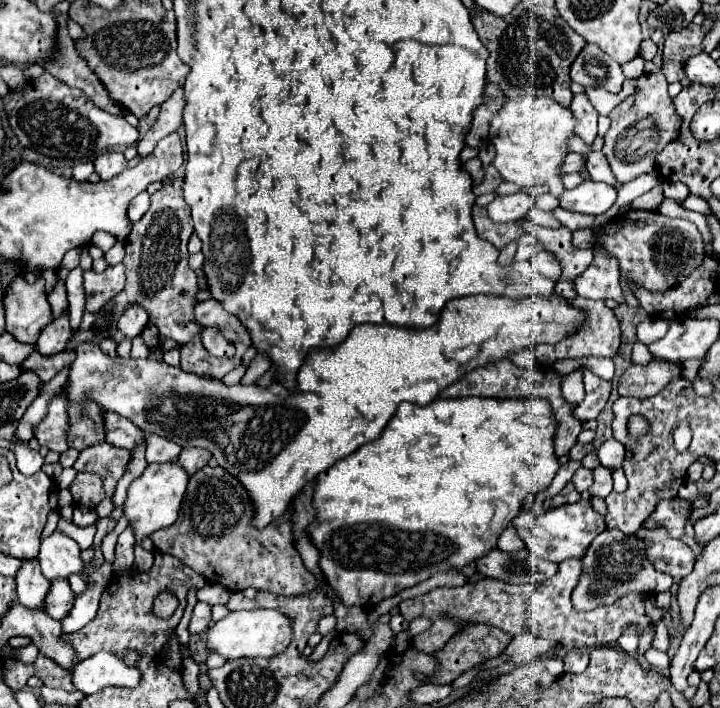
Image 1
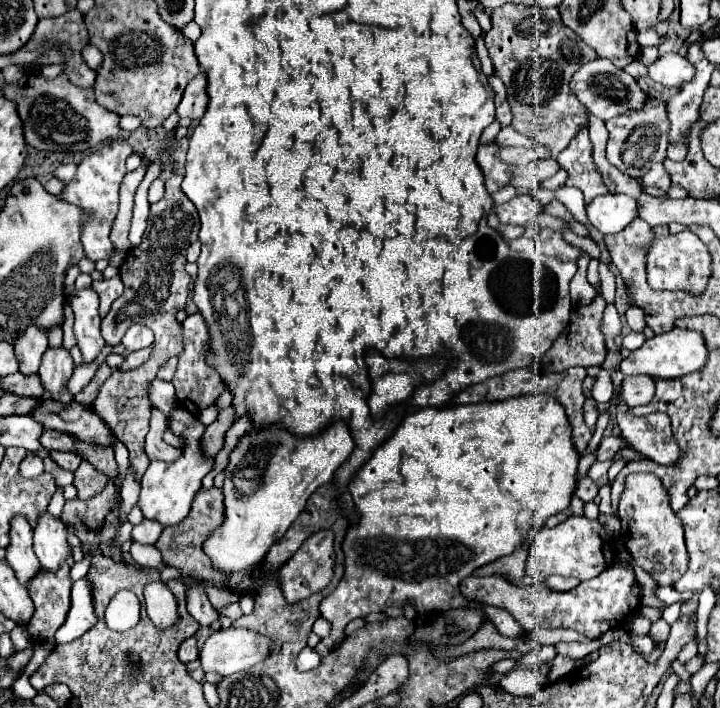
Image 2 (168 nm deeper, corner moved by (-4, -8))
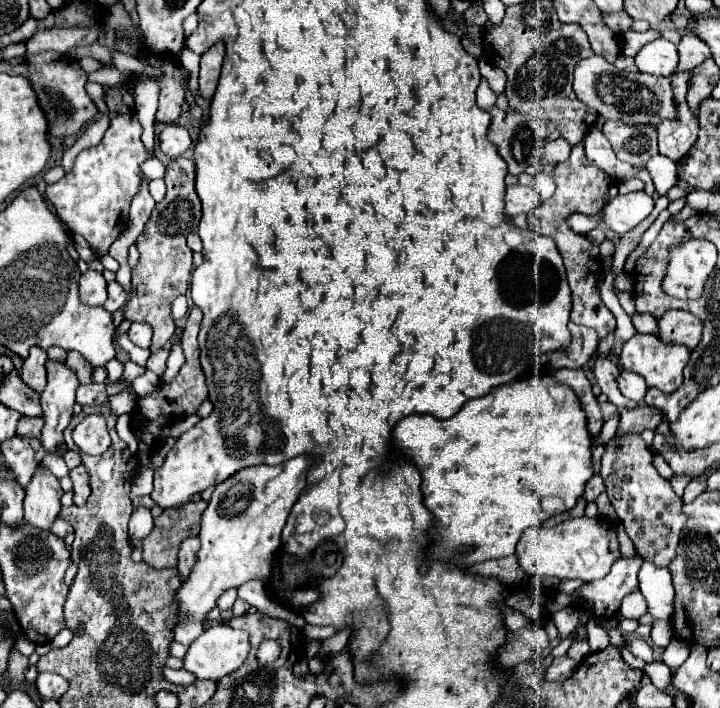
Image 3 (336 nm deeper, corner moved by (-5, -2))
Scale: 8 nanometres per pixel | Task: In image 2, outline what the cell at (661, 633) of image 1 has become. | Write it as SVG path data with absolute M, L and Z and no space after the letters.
M660 619L651 624L649 636L657 644L661 641L666 641L668 639L670 632L670 625L663 619Z

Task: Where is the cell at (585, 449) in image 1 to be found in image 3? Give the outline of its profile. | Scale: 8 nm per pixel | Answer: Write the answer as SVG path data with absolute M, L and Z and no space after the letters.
M635 407L635 409L625 409L627 417L623 417L623 411L619 411L621 421L619 421L619 435L623 433L641 433L645 429L657 429L659 423L663 423L663 411L655 407Z

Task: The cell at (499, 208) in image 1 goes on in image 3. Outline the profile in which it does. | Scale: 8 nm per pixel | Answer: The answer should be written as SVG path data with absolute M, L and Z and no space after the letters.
M521 183L507 185L503 201L505 201L505 213L509 217L515 217L519 213L529 213L531 209L535 209L541 203L539 193L533 187L521 185Z

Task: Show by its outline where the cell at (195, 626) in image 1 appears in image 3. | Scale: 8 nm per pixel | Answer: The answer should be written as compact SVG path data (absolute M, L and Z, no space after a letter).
M187 537L183 543L181 543L181 549L179 549L179 563L177 563L177 569L181 573L181 577L187 577L195 559L197 559L197 551L199 551L199 537Z

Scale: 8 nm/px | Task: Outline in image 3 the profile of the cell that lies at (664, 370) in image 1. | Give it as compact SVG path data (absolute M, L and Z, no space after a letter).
M621 371L617 377L617 387L623 393L623 397L635 401L635 403L643 403L643 397L647 393L647 385L643 381L641 375L631 373L631 371Z

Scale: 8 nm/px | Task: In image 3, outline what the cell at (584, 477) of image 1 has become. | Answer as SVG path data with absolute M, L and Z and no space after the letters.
M593 475L593 477L589 479L589 483L585 485L585 493L583 493L583 497L585 497L587 501L595 501L603 491L605 491L605 483L603 483L603 479L601 479L599 475Z

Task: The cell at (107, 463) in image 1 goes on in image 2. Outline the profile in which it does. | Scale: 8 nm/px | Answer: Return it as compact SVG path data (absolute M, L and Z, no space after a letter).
M86 459L80 463L78 471L74 473L74 485L76 485L77 496L81 499L88 499L101 492L110 479L102 475L98 469L90 467Z

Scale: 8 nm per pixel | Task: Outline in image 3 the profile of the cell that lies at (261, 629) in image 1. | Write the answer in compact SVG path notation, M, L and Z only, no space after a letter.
M211 625L207 627L197 641L191 643L191 647L187 649L185 657L183 657L183 669L193 673L197 679L209 679L209 681L221 681L225 675L233 673L235 669L239 669L245 661L249 653L249 635L245 631L237 631L231 629L229 625Z

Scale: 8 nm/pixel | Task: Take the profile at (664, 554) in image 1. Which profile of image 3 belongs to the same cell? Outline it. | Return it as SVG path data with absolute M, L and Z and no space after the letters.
M631 433L631 437L619 437L619 441L611 437L605 443L599 475L607 485L609 501L615 507L617 517L621 519L637 553L643 559L651 559L659 567L667 567L675 557L679 533L687 517L683 517L683 501L671 489L671 483L665 481L653 467L651 447L637 433Z

